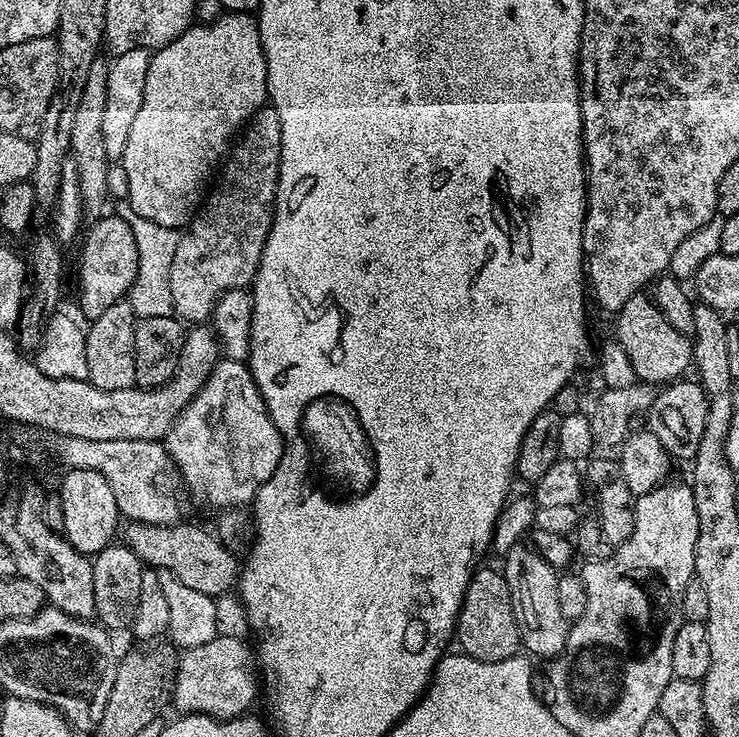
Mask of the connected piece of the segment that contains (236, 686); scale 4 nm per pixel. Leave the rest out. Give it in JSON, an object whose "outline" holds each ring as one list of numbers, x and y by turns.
{"outline":[[217,634,210,642,202,646,183,649,182,655,176,661,176,679,170,684,170,700,176,703,176,712,180,714,195,714,198,716,213,716,215,720,233,720,235,716,243,716,256,700,258,692,258,672,254,667,254,652,247,648,236,636]]}

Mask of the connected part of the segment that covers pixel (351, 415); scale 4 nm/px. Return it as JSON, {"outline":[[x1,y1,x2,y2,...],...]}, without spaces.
{"outline":[[320,392,320,396,312,396,312,400,300,408,300,420,307,439,320,452,324,452,324,464,328,472,336,480,341,480,353,493,365,492,376,479,376,461,372,455,372,447,364,437,360,425,360,411,356,404,337,392]]}

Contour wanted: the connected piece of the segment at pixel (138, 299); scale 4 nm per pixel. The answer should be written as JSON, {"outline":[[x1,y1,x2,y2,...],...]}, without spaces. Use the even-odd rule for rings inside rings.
{"outline":[[126,198,120,200,114,208,115,215,127,221,134,230,135,246,138,247,138,274,126,298,138,318,171,316,173,298,170,289,170,267,181,235,175,228,160,226,135,215,132,204]]}

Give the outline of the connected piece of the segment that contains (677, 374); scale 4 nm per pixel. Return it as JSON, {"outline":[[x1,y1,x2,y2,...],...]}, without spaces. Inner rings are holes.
{"outline":[[636,292,634,298,630,298,630,302,626,302,626,306,622,306,622,310,615,313,614,320,616,320,614,339,620,343,622,350,626,350,626,358,630,358,630,366,634,366,637,381,660,386,665,382,675,382,687,373,684,371,693,363,693,341,689,337,683,336,678,330,674,330,674,326,670,326,670,322,664,317,662,310,651,295]]}

